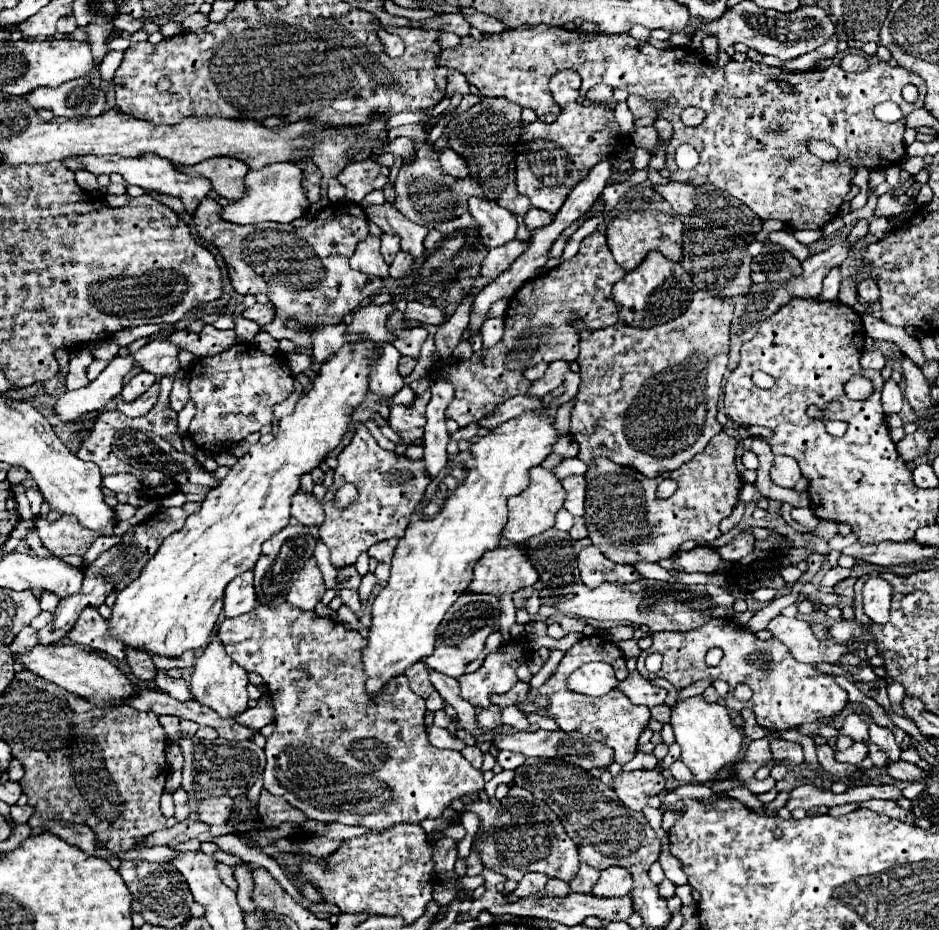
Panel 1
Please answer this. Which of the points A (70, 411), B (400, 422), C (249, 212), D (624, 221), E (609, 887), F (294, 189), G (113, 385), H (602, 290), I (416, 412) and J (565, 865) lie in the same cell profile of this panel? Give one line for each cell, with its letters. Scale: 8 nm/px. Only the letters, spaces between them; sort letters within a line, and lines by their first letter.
A G
B I
C F
D
E
H
J

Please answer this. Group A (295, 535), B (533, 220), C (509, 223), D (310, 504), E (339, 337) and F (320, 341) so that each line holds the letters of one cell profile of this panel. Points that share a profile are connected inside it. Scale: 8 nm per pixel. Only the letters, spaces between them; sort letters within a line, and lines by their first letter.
A
B
C
D
E F

